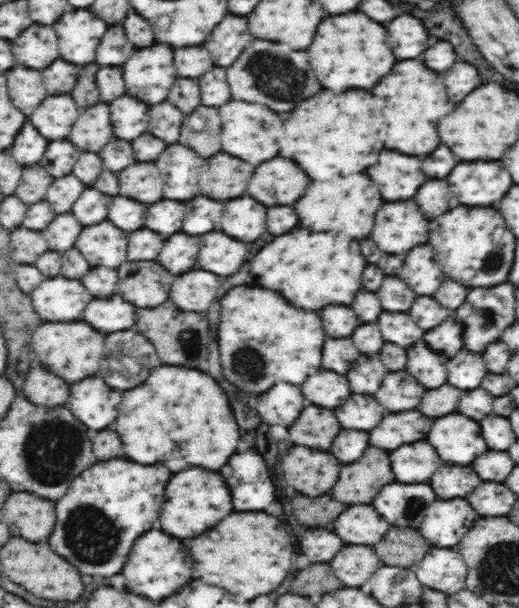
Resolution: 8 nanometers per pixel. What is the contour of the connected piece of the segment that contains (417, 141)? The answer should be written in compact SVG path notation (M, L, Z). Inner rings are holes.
M419 60L397 62L391 74L387 74L371 92L375 98L385 98L389 108L397 108L403 114L403 120L399 118L389 124L389 136L383 142L385 148L399 150L401 154L419 156L431 154L441 144L437 136L437 122L441 116L449 114L455 108L455 104L449 102L447 90L433 70L423 66Z

